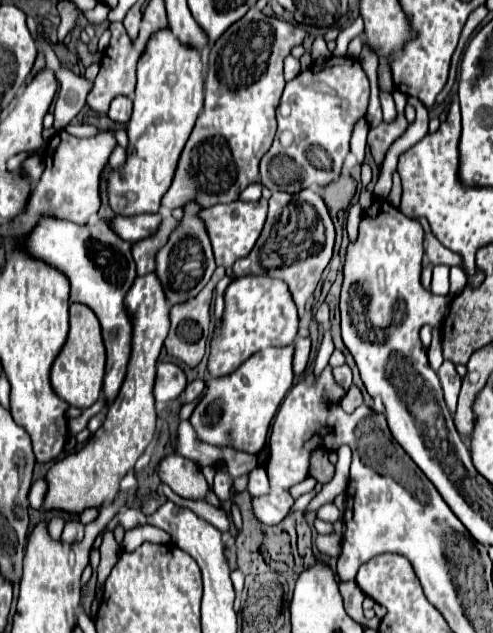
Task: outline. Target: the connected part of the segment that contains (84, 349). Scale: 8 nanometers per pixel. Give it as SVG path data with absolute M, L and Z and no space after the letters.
M82 303L70 305L70 331L64 347L60 349L60 355L56 357L56 363L52 363L52 389L56 395L60 395L68 405L74 405L78 409L90 407L102 391L102 379L104 379L104 343L100 335L100 323L90 307Z

